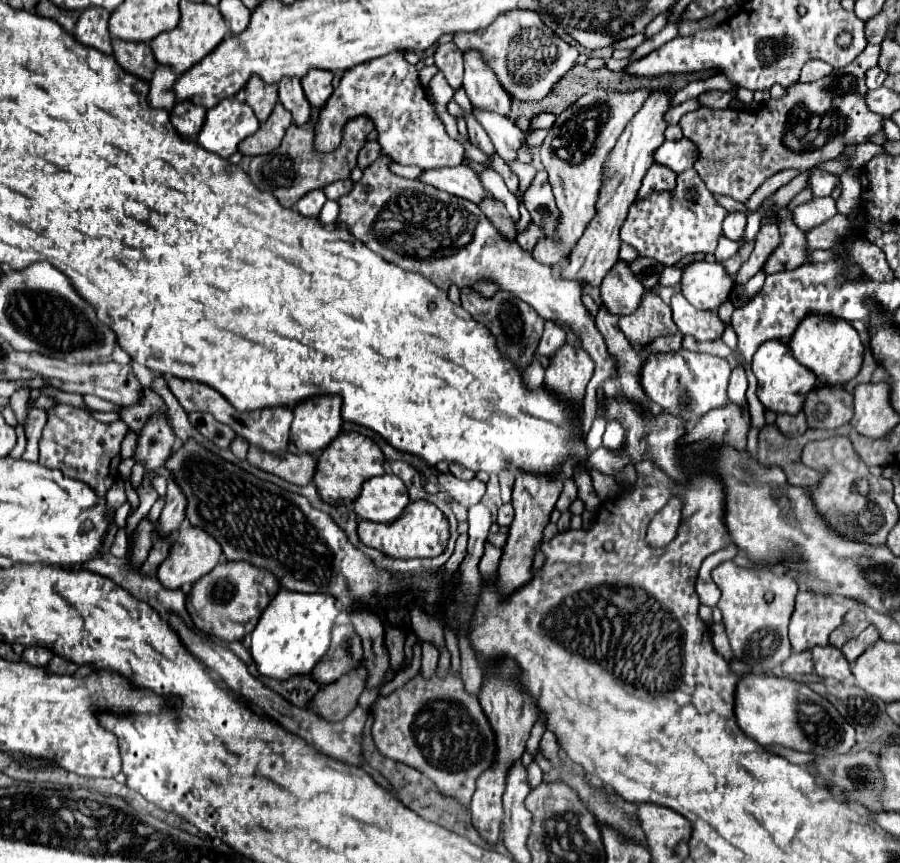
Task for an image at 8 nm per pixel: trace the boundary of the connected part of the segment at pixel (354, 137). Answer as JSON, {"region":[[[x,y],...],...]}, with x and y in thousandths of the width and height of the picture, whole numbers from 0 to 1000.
{"region":[[[347,125],[347,137],[340,146],[324,144],[309,174],[304,174],[300,178],[282,181],[278,188],[276,202],[278,202],[280,211],[289,220],[304,225],[316,241],[324,241],[344,220],[353,220],[353,218],[360,218],[362,213],[369,213],[373,209],[389,206],[389,199],[396,195],[398,176],[407,167],[407,158],[416,151],[416,141],[411,141],[411,137],[407,137],[407,134],[391,137],[380,151],[378,169],[373,174],[369,174],[367,178],[356,178],[353,174],[349,174],[353,132],[356,132],[356,125]]]}

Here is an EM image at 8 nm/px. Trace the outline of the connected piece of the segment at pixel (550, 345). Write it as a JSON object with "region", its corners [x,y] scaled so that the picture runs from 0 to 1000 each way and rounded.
{"region":[[[607,371],[604,385],[602,385],[602,392],[600,392],[600,401],[598,401],[598,410],[616,413],[616,408],[624,401],[624,396],[627,396],[627,382],[620,375]]]}

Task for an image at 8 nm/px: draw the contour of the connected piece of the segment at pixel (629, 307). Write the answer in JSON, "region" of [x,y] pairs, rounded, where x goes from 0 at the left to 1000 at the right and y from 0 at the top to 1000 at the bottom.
{"region":[[[687,301],[667,329],[667,345],[673,350],[680,364],[700,364],[709,357],[716,341],[716,331],[700,315],[696,301]]]}

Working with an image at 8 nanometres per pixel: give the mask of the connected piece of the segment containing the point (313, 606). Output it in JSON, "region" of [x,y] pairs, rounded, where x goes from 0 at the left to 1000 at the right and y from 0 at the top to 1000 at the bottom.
{"region":[[[313,681],[302,693],[300,702],[296,702],[287,718],[287,725],[280,732],[278,756],[287,772],[287,779],[307,788],[344,781],[351,767],[364,756],[369,725],[376,711],[378,707],[369,688],[336,688]]]}

